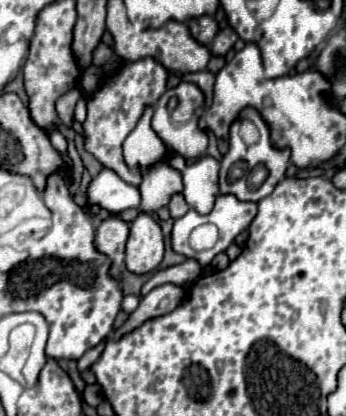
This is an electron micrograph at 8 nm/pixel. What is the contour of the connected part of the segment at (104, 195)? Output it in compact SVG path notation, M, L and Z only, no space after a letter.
M102 169L92 177L86 189L86 205L96 205L106 209L110 215L120 215L126 209L136 209L140 205L140 191L122 181L112 169Z

